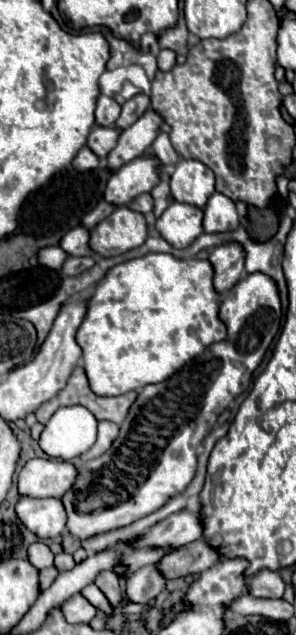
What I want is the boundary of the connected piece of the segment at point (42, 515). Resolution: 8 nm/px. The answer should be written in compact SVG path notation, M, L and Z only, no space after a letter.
M22 497L16 505L16 513L24 521L24 525L40 539L60 537L66 529L66 519L68 519L66 509L62 501L54 497L48 499Z

